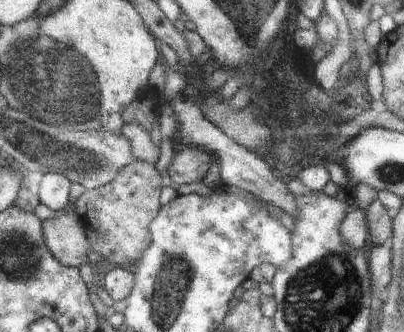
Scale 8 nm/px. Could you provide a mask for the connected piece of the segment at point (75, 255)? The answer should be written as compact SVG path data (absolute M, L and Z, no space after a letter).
M58 213L51 220L44 220L46 247L66 266L79 268L90 263L93 250L85 224L78 215Z

